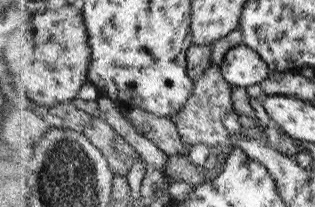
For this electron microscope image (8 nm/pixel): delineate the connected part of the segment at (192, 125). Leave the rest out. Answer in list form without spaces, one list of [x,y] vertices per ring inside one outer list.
[[[213,65],[208,72],[204,74],[204,78],[195,82],[195,93],[190,97],[187,108],[180,111],[174,116],[182,139],[186,141],[188,147],[196,146],[196,144],[205,144],[210,146],[235,146],[236,140],[230,134],[230,130],[226,125],[226,117],[234,110],[232,104],[232,88],[234,85],[225,78],[220,67]]]

